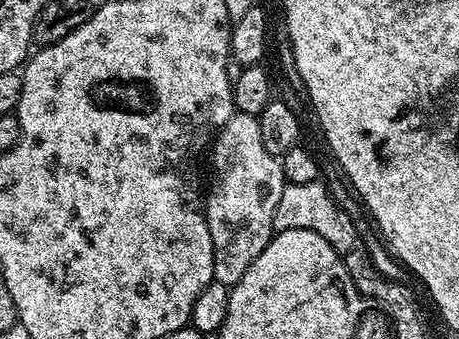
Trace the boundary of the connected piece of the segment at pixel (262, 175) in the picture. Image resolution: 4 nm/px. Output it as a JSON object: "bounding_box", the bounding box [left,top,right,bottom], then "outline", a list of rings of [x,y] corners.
{"bounding_box":[204,111,284,287],"outline":[[[235,111],[224,123],[224,127],[218,130],[209,150],[210,165],[214,168],[214,178],[209,178],[208,192],[204,197],[206,222],[208,231],[212,235],[212,247],[214,248],[214,280],[224,283],[227,287],[233,287],[244,279],[244,271],[268,247],[271,237],[276,230],[274,216],[276,215],[276,203],[280,203],[280,195],[284,178],[282,176],[282,163],[279,158],[268,155],[264,142],[260,140],[260,123],[257,117]]]}

